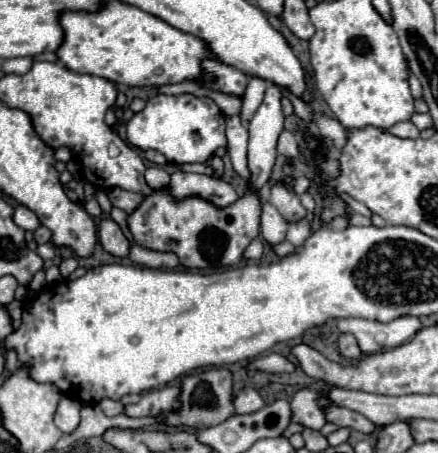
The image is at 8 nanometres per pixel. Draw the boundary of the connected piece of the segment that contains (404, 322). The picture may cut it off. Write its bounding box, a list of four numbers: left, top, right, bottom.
[337,316,421,354]

